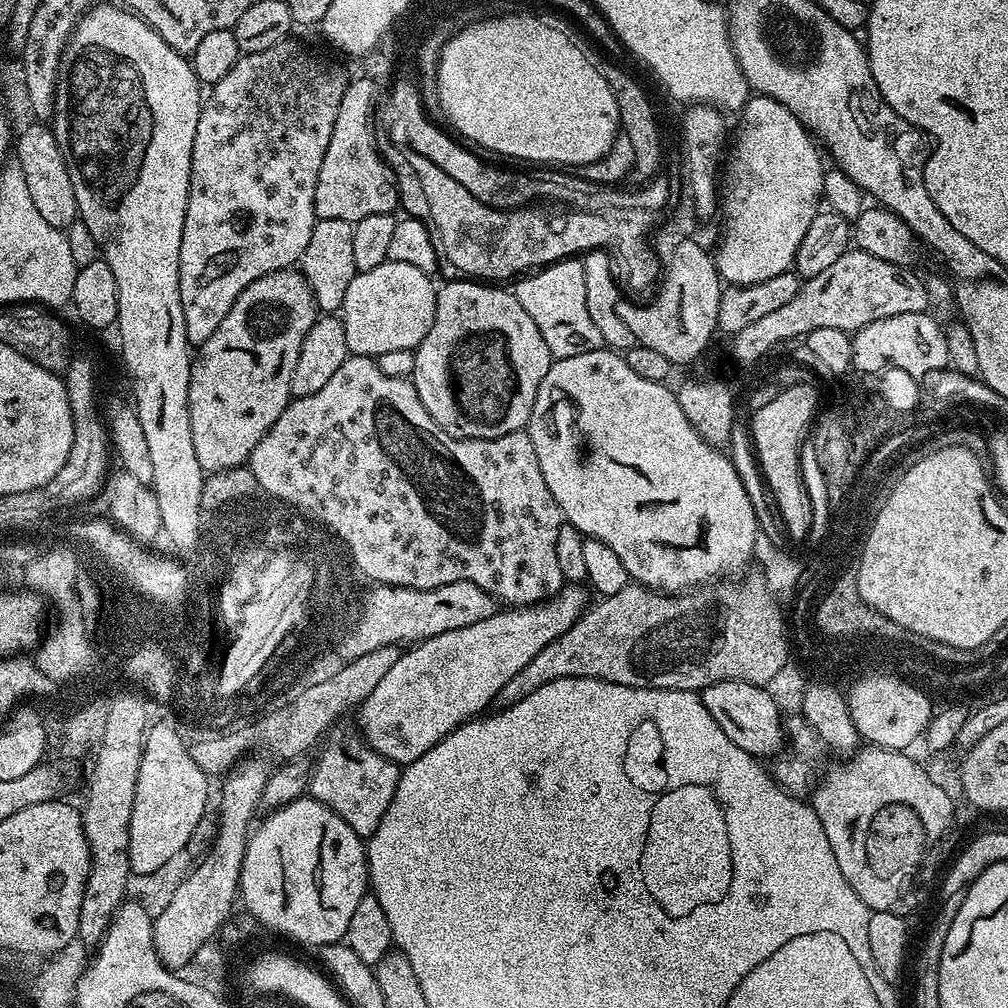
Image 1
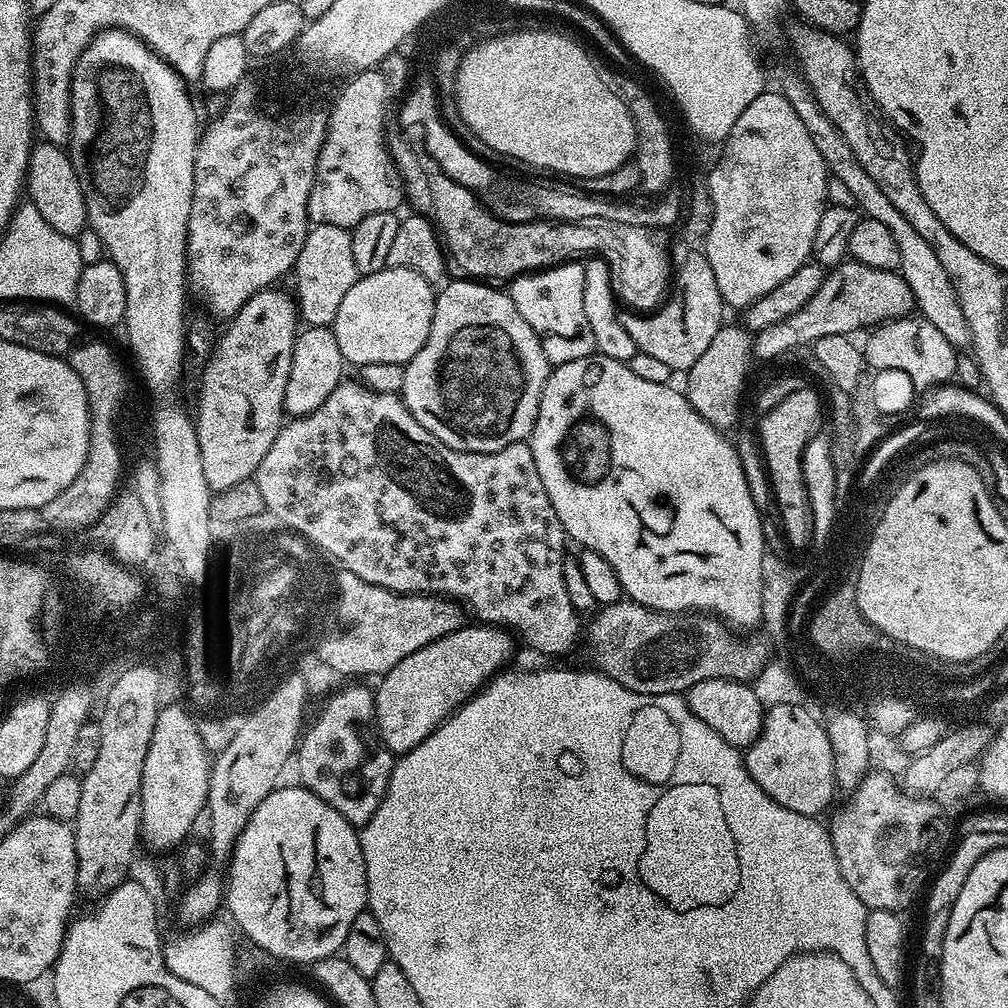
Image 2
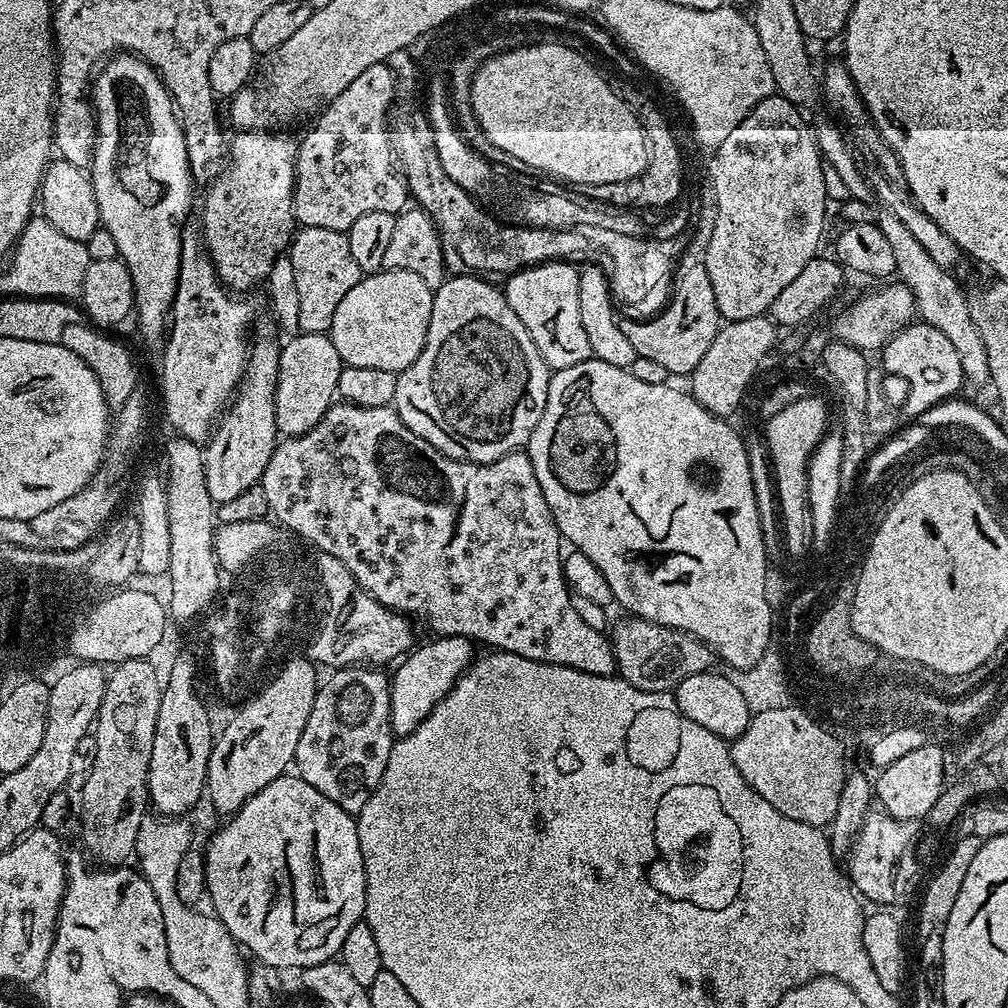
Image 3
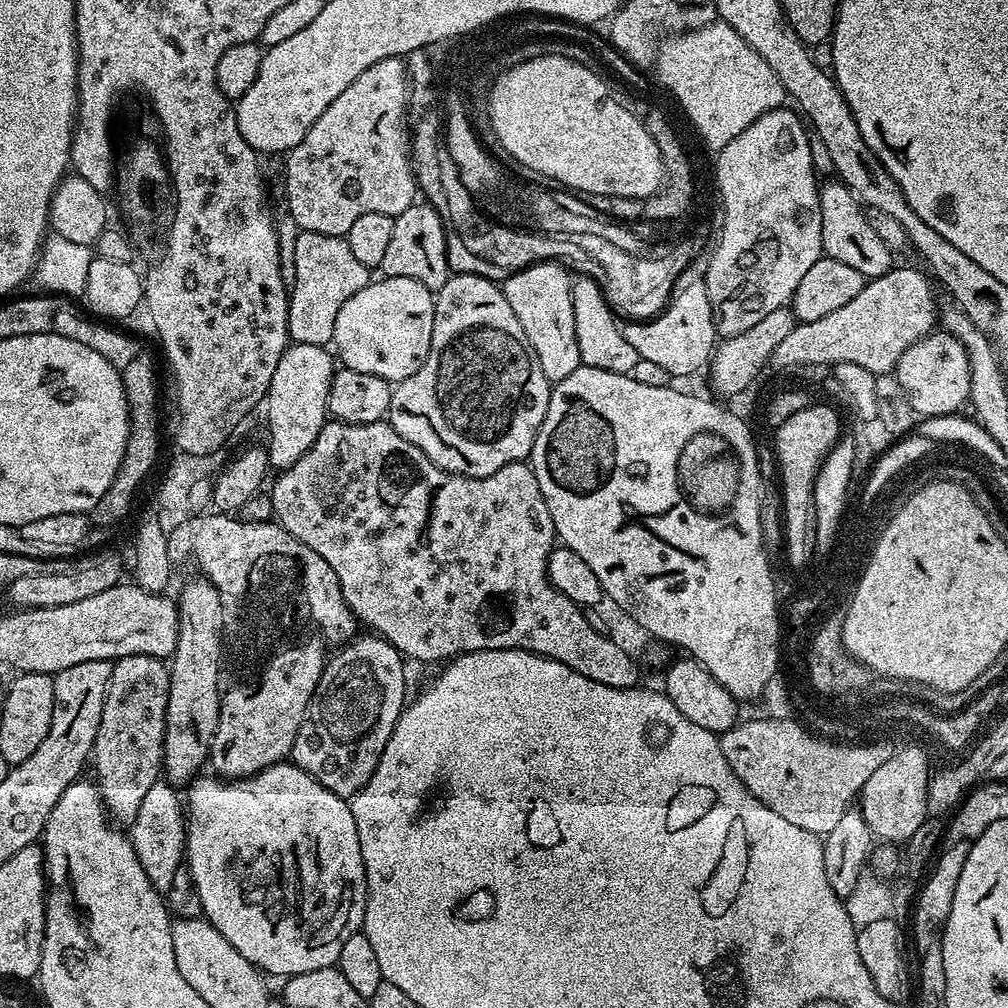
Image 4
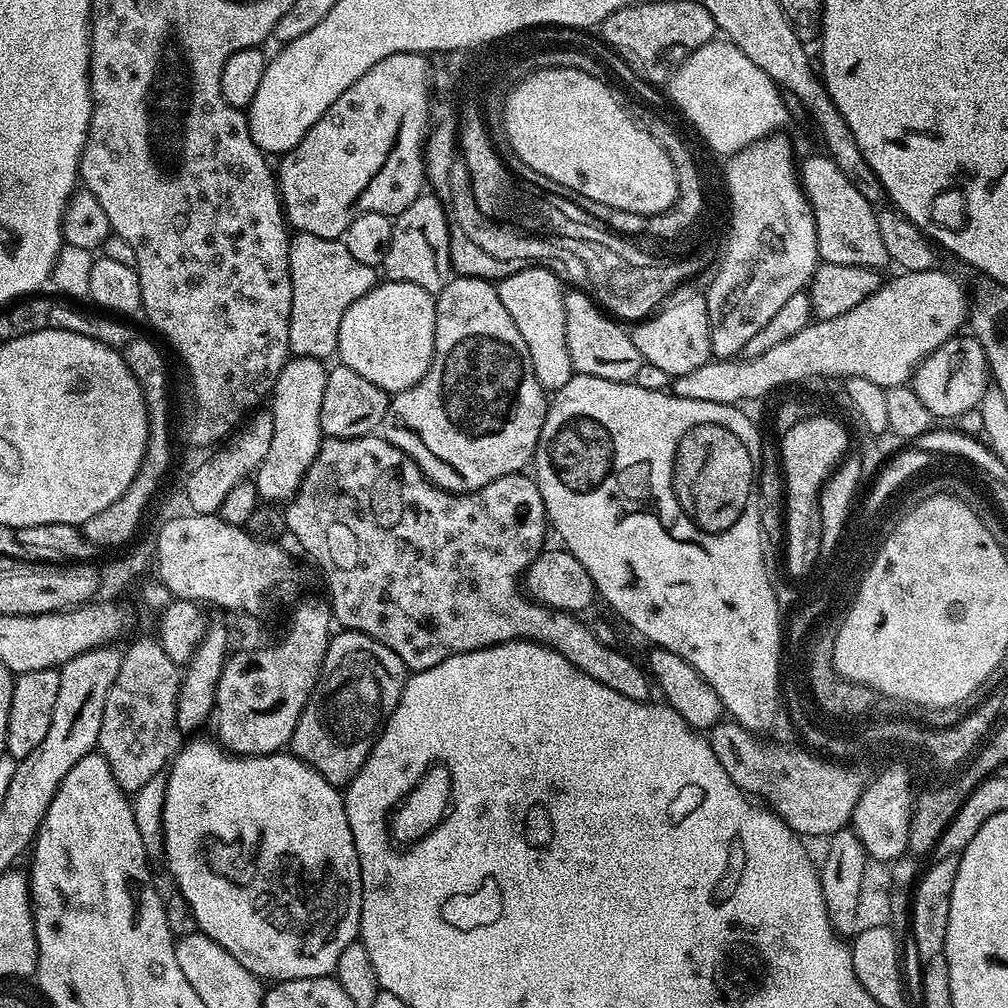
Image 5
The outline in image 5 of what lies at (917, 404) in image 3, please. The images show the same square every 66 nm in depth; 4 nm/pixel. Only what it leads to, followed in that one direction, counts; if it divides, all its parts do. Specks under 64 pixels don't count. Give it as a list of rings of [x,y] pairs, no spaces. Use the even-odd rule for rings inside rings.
[[[951,336],[917,366],[910,386],[918,394],[918,398],[922,398],[934,418],[940,419],[941,416],[942,419],[951,421],[967,411],[979,409],[982,398],[990,387],[988,359],[975,336]]]

